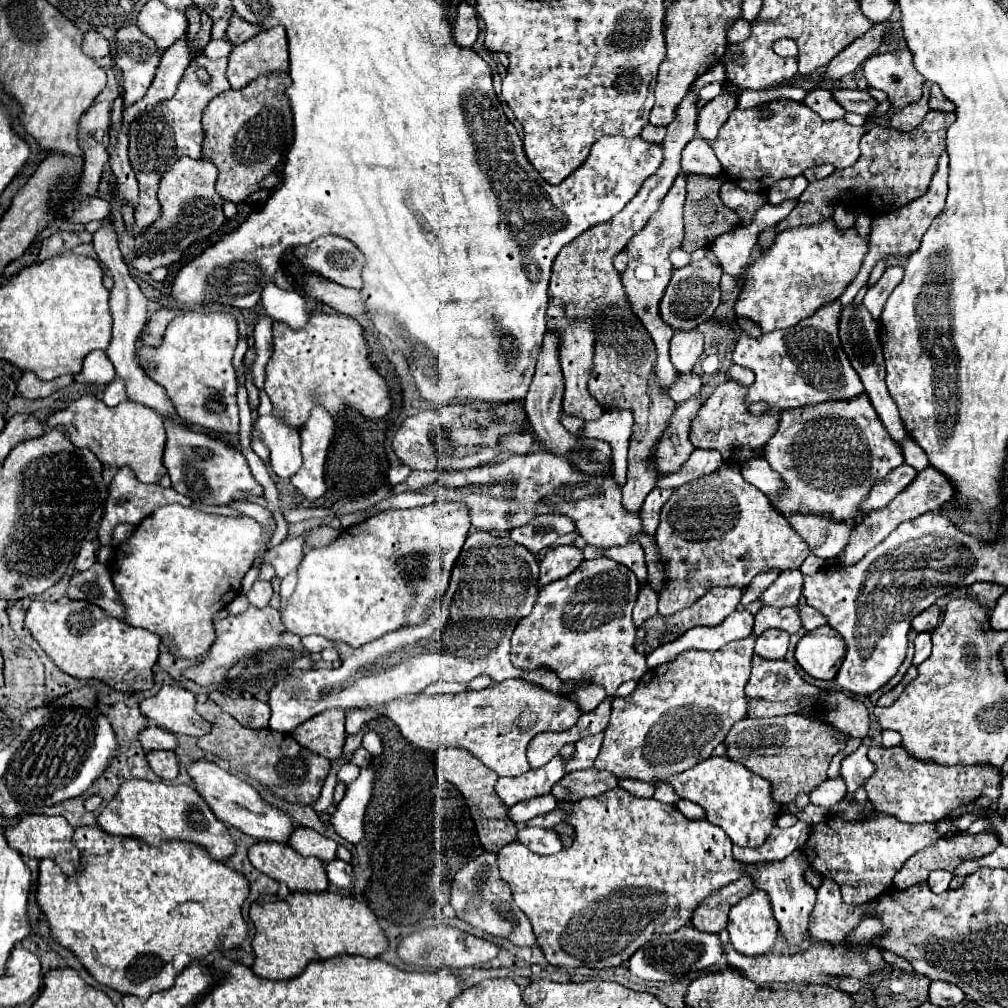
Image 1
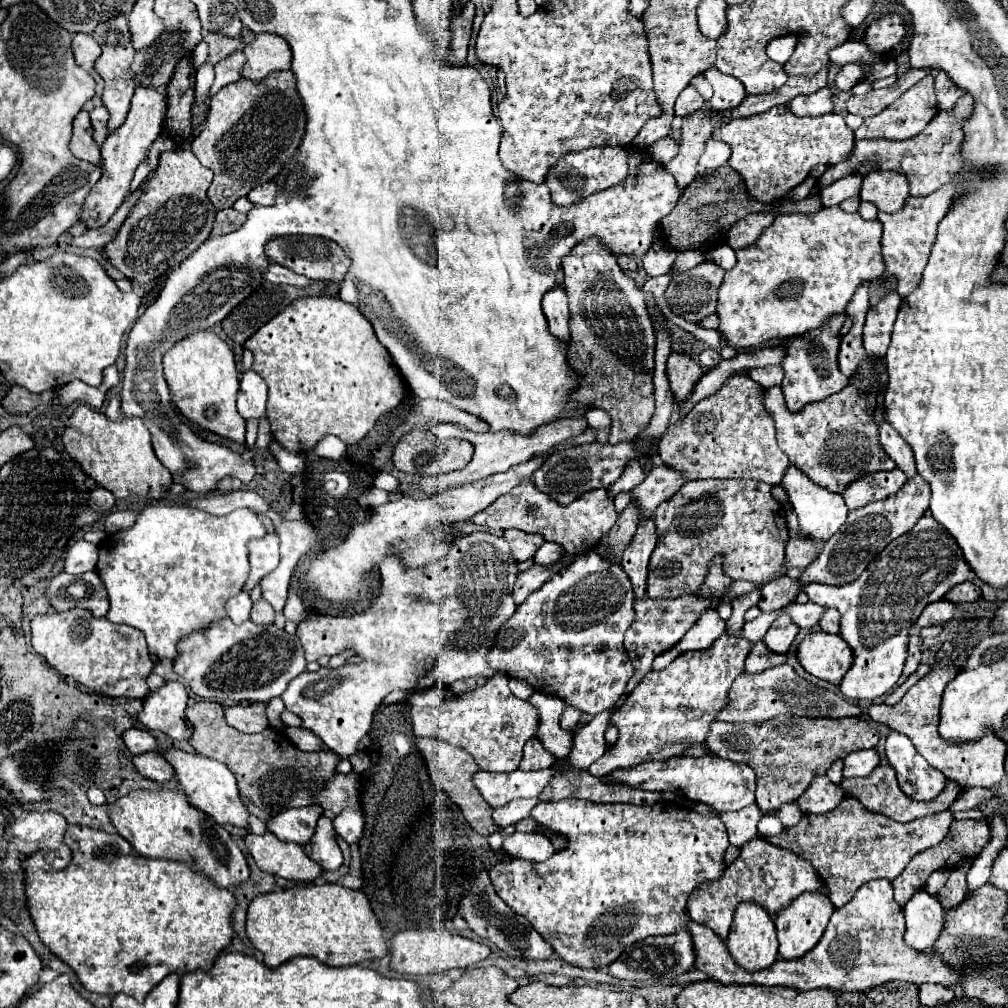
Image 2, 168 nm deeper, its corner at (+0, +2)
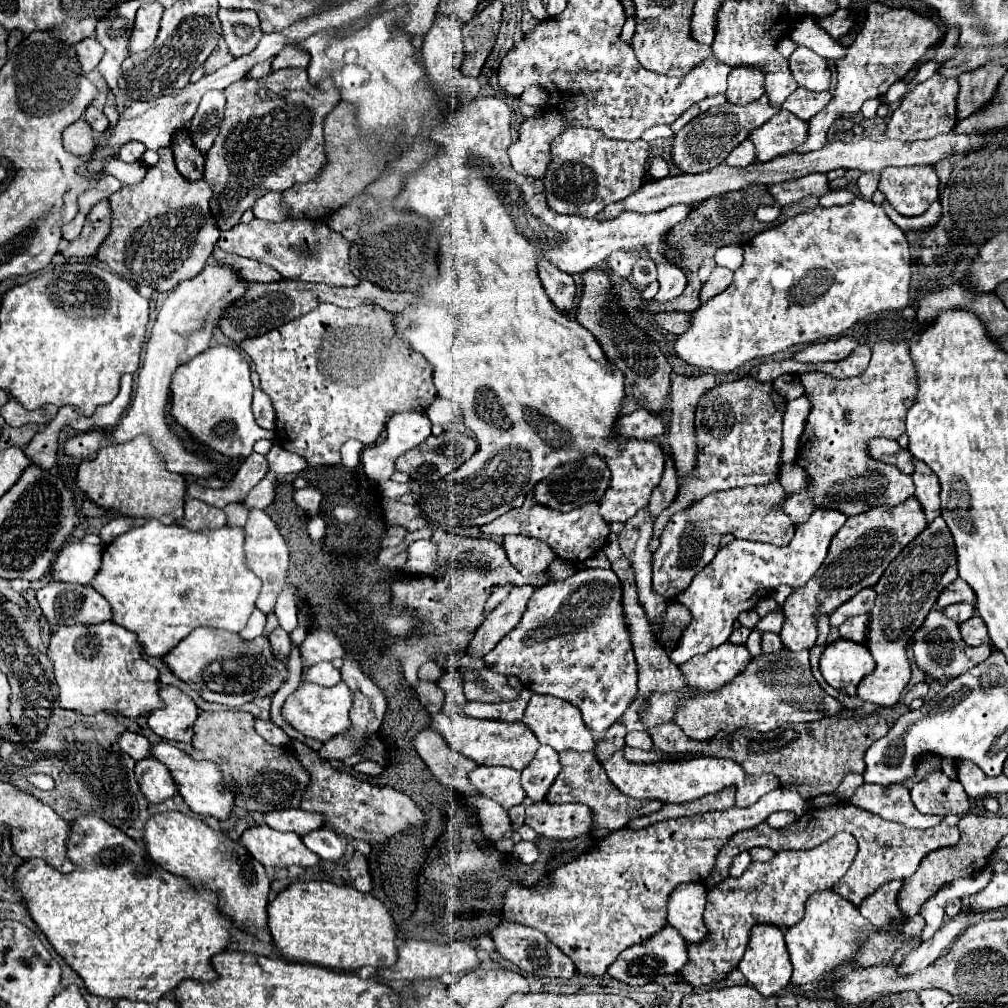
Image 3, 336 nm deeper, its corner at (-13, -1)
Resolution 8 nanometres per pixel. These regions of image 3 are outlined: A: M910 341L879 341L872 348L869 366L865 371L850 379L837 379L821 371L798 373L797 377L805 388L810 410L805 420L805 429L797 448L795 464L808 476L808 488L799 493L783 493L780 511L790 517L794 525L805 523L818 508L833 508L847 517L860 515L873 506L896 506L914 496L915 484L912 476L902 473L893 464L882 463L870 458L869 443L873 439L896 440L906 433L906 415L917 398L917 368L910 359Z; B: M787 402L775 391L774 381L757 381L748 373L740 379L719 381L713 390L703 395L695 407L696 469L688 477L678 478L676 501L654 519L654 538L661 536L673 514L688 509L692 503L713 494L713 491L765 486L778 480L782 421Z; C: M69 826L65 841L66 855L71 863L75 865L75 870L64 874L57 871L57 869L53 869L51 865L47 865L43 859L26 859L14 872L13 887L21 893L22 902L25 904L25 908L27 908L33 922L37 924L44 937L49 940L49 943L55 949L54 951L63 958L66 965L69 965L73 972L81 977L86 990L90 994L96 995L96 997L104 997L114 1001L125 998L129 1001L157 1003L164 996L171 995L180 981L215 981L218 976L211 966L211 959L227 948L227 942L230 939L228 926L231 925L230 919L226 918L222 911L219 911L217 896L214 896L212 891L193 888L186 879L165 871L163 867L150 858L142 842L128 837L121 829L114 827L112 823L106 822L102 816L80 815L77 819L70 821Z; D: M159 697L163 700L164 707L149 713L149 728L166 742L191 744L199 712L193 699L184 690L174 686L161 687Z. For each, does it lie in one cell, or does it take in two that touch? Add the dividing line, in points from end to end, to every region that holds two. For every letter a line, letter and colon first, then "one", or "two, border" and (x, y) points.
A: one
B: one
C: one
D: one

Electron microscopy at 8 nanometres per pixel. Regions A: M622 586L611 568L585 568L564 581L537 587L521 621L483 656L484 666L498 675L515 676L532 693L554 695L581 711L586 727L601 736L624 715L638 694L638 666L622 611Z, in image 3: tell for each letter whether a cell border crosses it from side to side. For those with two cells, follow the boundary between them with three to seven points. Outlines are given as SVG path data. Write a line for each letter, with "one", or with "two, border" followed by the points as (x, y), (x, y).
A: one

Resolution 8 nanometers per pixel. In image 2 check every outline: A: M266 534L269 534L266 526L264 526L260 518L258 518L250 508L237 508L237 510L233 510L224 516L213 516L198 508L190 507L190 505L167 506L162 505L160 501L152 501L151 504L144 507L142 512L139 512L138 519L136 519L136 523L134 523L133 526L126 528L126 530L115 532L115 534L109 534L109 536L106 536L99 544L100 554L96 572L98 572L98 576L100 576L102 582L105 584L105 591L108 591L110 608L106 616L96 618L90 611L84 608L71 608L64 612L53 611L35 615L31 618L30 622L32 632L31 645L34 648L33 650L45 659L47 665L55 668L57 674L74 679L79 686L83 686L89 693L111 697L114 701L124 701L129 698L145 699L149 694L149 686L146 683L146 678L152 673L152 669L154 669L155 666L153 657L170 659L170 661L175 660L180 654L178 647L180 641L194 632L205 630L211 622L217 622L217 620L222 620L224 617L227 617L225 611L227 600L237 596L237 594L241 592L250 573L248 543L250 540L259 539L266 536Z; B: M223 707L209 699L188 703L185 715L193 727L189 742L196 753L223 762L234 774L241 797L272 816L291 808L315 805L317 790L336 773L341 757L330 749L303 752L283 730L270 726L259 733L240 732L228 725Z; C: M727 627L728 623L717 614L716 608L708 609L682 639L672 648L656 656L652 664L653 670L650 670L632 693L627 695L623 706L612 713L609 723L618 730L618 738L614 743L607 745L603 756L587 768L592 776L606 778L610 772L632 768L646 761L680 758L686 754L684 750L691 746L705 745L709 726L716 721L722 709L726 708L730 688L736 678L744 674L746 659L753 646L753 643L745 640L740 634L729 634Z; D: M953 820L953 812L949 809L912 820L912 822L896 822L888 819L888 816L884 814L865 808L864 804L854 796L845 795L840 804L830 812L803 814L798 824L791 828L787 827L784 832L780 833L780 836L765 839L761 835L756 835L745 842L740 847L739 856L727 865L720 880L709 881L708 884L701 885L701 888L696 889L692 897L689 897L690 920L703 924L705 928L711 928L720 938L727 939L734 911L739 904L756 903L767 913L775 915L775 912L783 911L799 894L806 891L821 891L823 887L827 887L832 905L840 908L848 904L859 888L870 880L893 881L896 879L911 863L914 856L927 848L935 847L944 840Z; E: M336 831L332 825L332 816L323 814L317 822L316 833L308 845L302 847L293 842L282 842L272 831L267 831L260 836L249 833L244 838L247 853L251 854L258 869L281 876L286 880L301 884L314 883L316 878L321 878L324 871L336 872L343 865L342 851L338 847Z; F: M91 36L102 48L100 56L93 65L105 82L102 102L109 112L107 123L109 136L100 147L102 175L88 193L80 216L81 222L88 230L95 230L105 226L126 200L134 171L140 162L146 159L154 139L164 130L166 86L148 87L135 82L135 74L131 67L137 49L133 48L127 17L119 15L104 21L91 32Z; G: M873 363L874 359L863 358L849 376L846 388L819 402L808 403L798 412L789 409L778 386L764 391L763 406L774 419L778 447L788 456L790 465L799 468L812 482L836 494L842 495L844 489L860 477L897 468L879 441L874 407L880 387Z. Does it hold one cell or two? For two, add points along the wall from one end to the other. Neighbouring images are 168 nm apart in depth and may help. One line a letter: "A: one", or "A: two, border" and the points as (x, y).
A: two, border (105, 617), (114, 623), (126, 624), (137, 628), (144, 635), (148, 650), (153, 656)
B: one
C: two, border (728, 634), (722, 634), (703, 649), (684, 651), (662, 669), (653, 670)
D: two, border (766, 839), (772, 844), (789, 849), (809, 861), (825, 886)
E: two, border (304, 847), (303, 850), (325, 870)
F: two, border (139, 85), (133, 93), (123, 121), (109, 133)
G: one

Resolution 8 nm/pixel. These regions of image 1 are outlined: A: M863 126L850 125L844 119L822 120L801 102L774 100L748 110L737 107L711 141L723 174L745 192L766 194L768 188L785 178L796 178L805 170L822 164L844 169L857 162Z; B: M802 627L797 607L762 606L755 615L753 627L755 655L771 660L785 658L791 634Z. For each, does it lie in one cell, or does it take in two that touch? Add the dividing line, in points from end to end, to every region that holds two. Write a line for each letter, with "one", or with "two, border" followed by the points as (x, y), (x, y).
A: one
B: two, border (790, 635), (784, 629), (771, 627), (756, 637)

